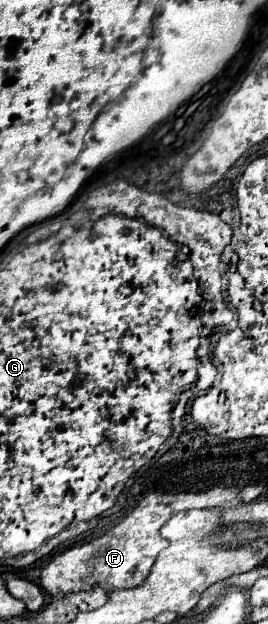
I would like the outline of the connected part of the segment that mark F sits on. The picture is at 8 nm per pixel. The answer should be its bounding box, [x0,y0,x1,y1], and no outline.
[41,486,241,598]

